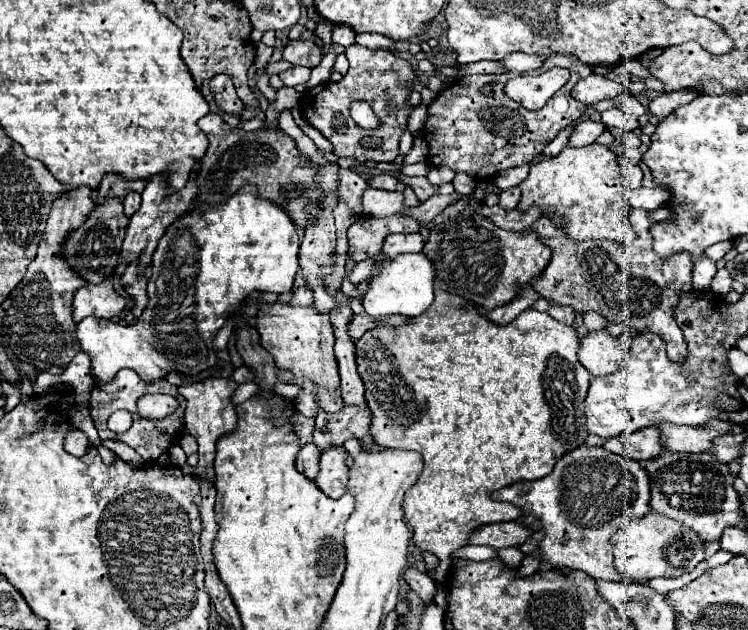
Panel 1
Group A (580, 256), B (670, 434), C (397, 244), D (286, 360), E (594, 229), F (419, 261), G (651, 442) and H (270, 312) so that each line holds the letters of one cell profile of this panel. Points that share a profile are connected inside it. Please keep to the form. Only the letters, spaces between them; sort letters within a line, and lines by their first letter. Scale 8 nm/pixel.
A
B
C
D H
E
F
G

